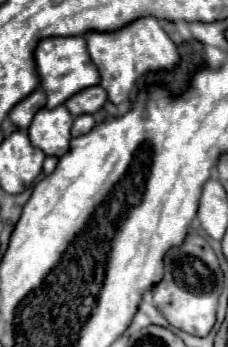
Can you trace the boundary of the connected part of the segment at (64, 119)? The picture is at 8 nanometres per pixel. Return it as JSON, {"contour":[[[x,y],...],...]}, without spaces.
{"contour":[[[56,106],[52,110],[40,108],[28,128],[32,146],[44,150],[46,156],[64,156],[70,144],[70,128],[74,116],[66,106]]]}

